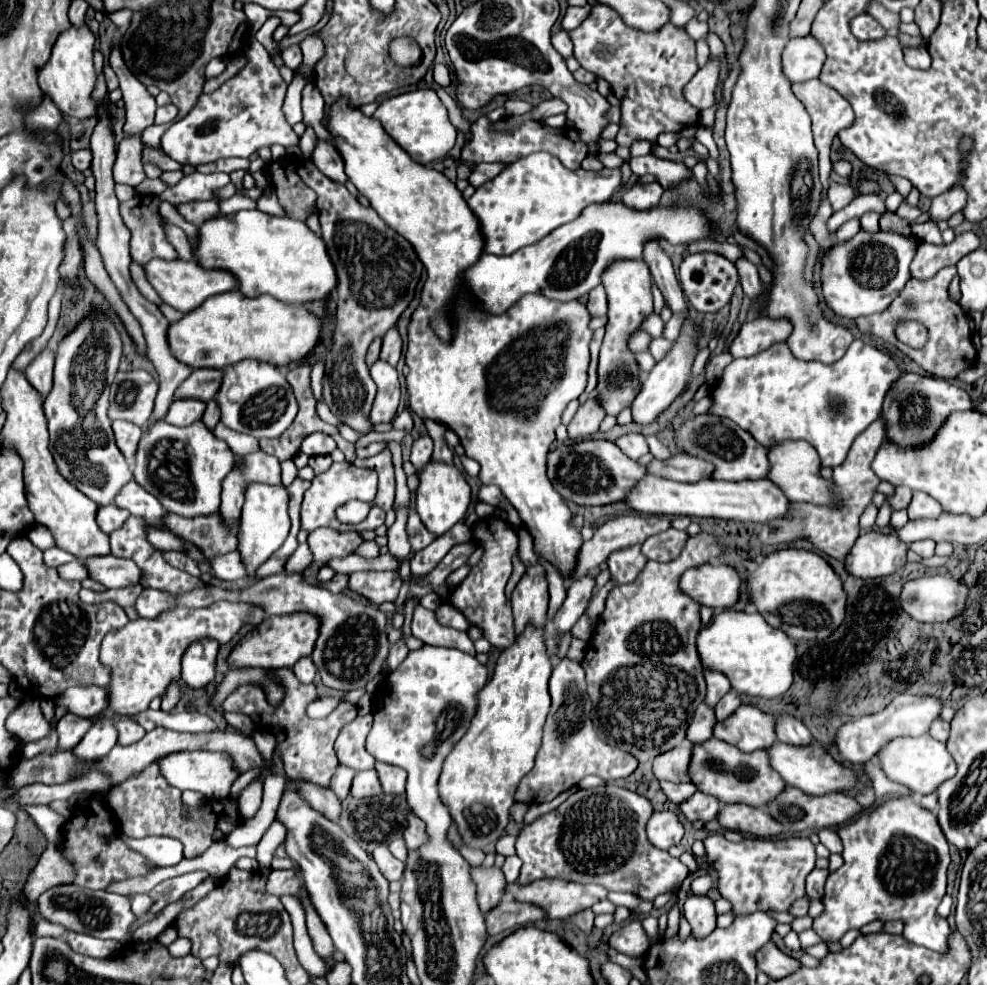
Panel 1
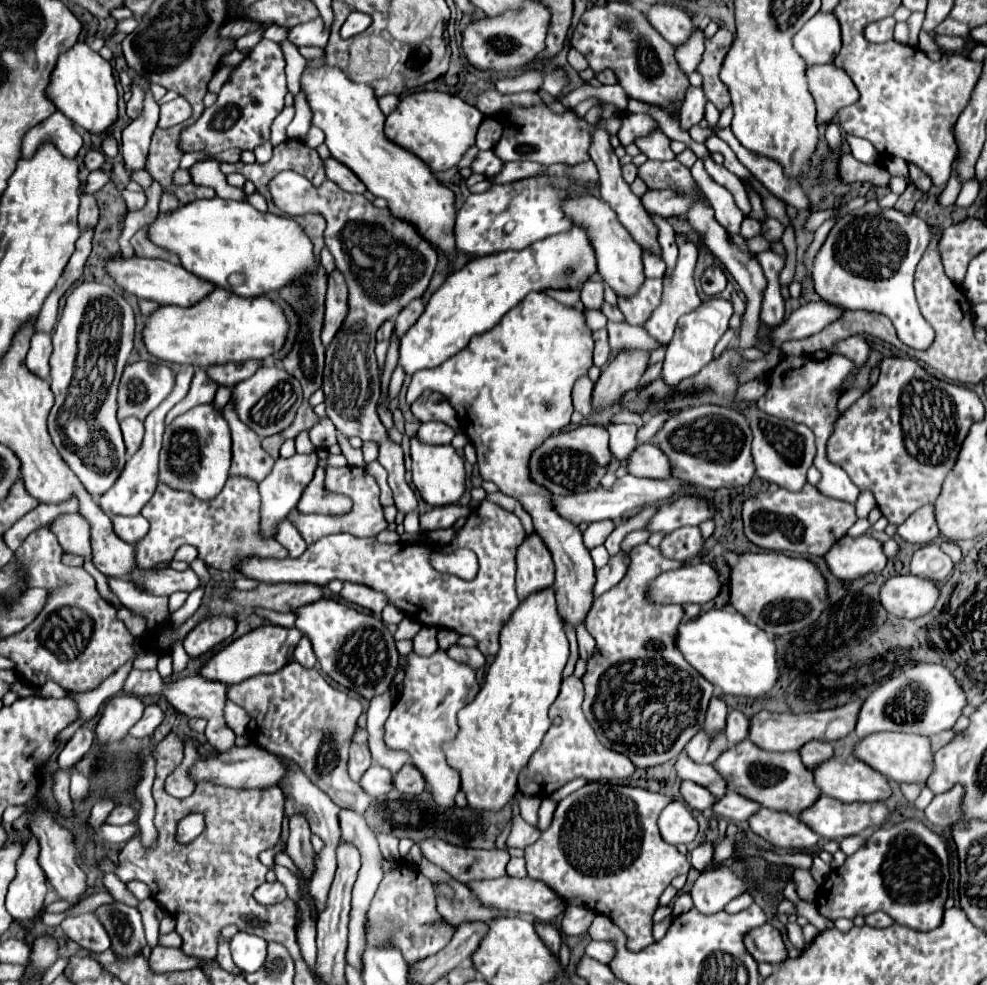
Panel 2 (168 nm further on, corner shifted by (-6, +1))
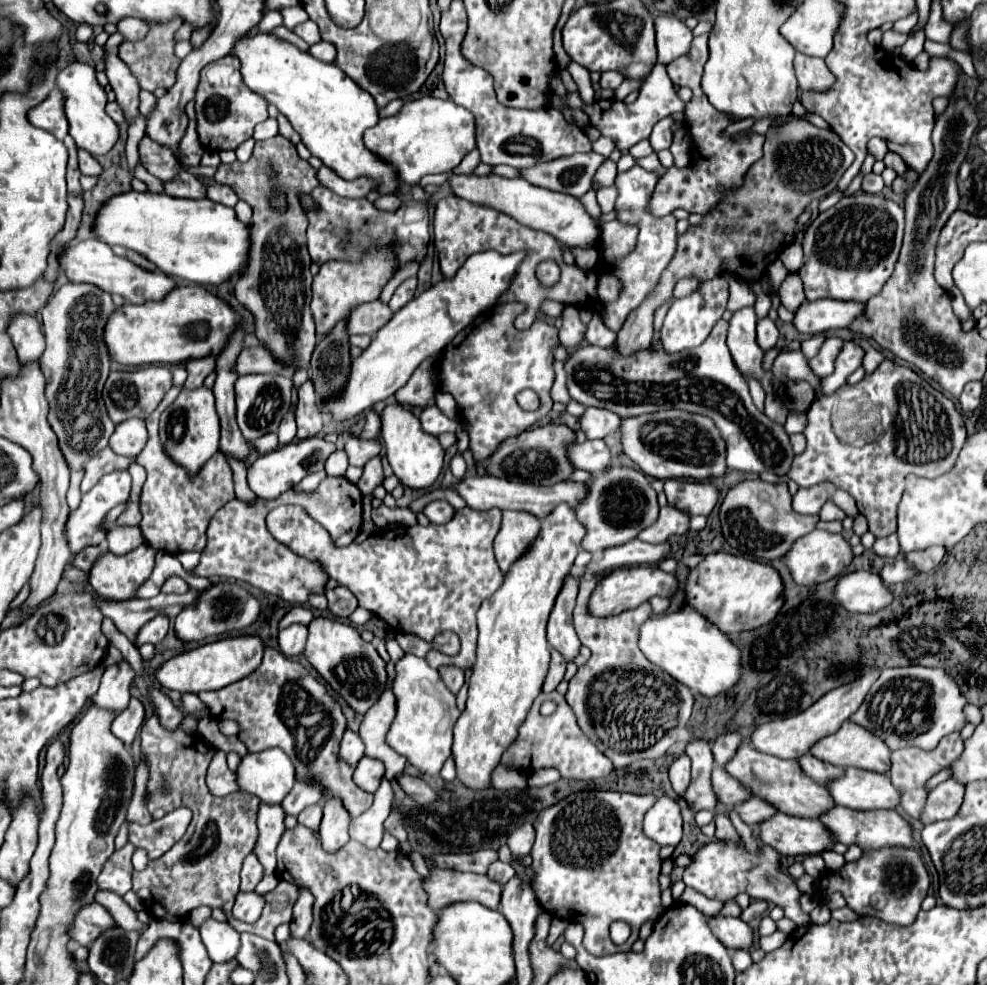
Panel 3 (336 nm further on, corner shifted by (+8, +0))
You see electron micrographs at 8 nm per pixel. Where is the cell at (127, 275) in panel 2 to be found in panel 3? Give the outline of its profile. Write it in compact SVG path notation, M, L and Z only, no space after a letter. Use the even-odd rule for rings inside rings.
M83 239L83 241L71 241L63 247L61 257L57 257L59 269L65 273L65 277L73 283L93 283L99 289L107 293L117 293L125 299L125 303L145 303L145 301L159 301L163 299L171 289L175 289L175 281L169 279L163 273L151 273L137 265L133 265L127 259L121 259L113 255L111 247L105 245L99 239Z

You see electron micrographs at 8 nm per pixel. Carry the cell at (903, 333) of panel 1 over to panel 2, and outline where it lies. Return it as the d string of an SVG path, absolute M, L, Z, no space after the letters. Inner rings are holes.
M869 200L857 212L851 212L851 214L843 212L837 224L831 228L825 244L821 246L813 262L815 292L825 302L835 304L841 310L869 310L869 312L879 312L879 314L889 316L903 344L915 350L927 350L927 346L935 338L933 336L935 330L919 312L919 306L913 294L913 274L931 240L933 240L931 226L919 216L903 216L901 212L895 212L893 208L883 210L879 208L877 200Z

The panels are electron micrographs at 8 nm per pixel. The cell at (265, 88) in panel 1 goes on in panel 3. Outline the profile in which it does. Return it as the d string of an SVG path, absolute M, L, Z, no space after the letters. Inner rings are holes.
M227 55L201 69L201 79L195 93L195 111L197 111L197 133L205 149L213 151L235 149L239 143L247 141L253 135L257 123L267 119L265 99L257 97L253 91L241 85L239 67L241 63L237 61L237 57Z

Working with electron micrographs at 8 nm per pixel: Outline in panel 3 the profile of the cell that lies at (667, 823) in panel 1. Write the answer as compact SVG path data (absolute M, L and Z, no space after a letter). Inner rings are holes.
M663 795L645 813L643 831L647 837L661 845L675 847L681 841L681 811L675 799Z

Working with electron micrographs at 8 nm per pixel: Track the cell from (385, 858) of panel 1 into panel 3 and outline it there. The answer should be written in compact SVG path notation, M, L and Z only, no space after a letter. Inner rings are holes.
M387 779L381 781L379 789L375 791L375 801L371 809L367 809L363 815L351 819L349 835L353 841L359 841L361 845L373 849L379 847L383 837L383 821L387 819L393 803L393 789Z

